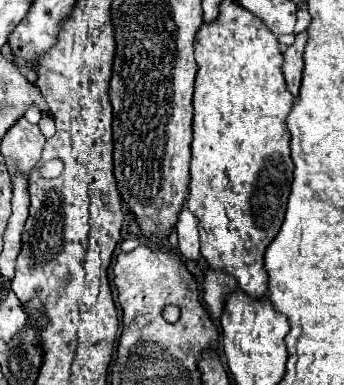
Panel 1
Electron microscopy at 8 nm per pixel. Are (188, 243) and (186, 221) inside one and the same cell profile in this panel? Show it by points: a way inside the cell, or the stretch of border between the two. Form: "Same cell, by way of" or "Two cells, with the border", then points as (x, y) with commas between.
Same cell, by way of (187, 232)

